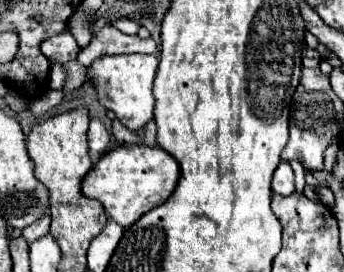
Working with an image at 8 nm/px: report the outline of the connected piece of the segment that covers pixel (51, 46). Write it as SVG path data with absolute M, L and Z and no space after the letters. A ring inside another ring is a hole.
M64 32L64 34L58 34L58 36L52 36L52 38L44 40L42 46L40 46L40 50L42 50L42 54L50 62L64 64L64 62L76 60L76 56L80 52L80 46L76 44L76 40L72 38L70 32Z

